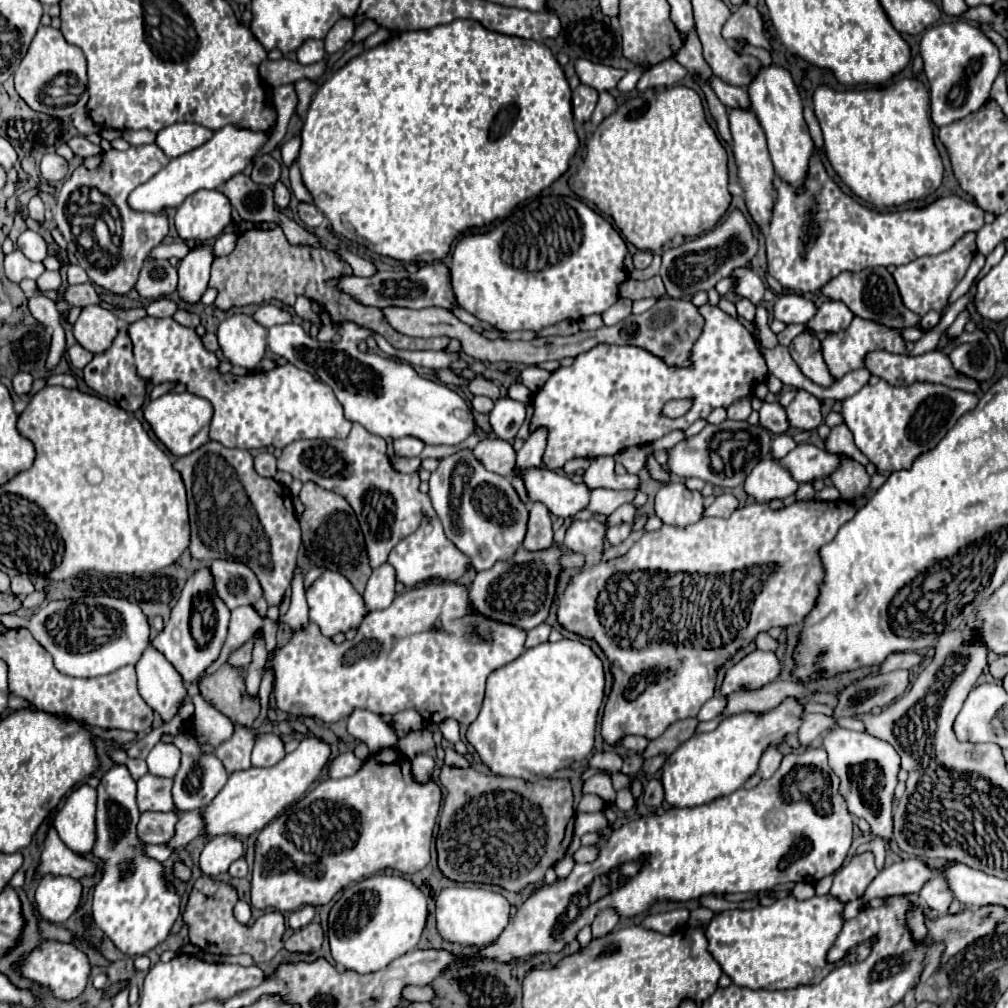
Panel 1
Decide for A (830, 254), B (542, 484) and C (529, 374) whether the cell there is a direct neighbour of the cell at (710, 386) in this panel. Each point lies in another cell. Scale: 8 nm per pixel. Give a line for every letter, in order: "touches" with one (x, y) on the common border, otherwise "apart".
A: apart
B: touches (551, 469)
C: touches (544, 384)

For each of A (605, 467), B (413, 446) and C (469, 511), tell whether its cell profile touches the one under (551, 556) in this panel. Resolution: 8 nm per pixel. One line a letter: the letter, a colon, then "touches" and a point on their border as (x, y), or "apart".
A: apart
B: apart
C: touches (501, 559)

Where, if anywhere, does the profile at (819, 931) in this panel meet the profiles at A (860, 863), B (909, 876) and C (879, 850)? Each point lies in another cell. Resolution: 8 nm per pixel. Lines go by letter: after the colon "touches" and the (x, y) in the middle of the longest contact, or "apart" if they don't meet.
A: touches (836, 899)
B: touches (841, 913)
C: apart

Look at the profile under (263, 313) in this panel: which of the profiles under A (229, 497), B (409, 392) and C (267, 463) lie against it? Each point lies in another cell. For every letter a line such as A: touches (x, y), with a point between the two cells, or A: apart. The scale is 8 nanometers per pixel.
A: apart
B: touches (279, 324)
C: apart

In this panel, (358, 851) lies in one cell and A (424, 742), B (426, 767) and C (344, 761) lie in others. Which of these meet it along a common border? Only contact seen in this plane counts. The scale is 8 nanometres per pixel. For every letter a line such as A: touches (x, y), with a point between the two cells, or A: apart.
A: touches (403, 754)
B: touches (422, 782)
C: touches (350, 774)

